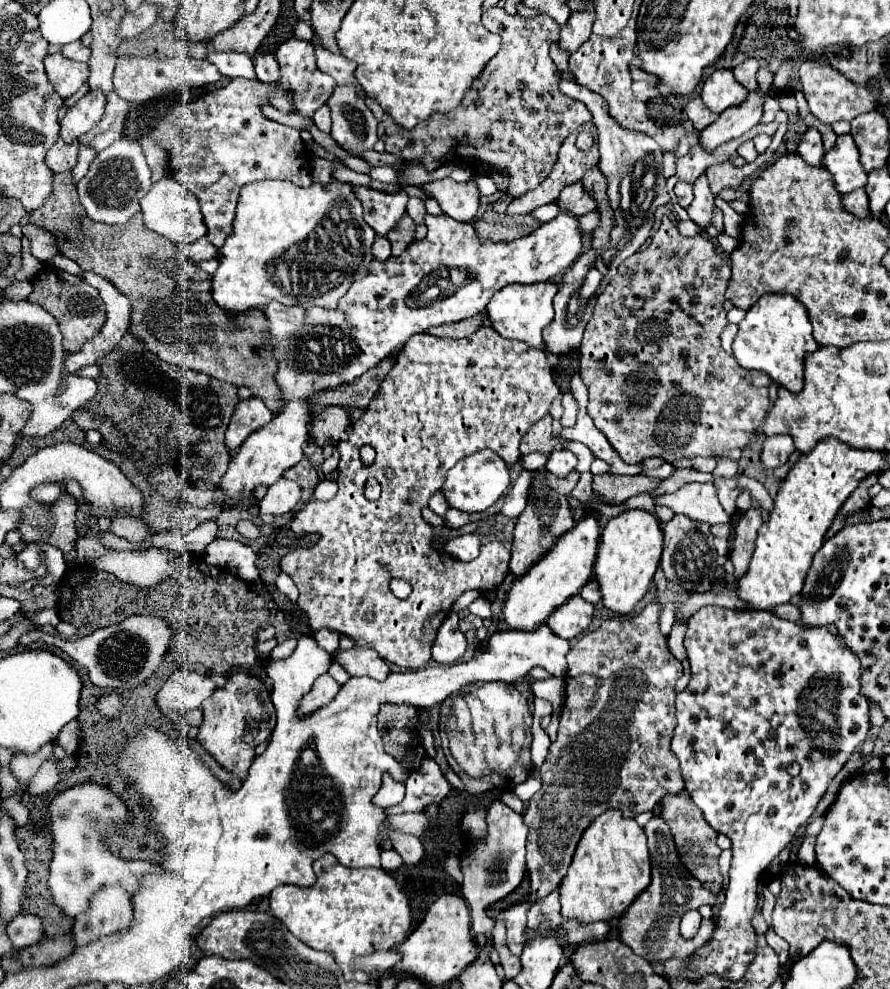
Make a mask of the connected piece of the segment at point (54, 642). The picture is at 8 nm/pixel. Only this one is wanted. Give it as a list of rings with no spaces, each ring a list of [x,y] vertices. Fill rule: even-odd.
[[[129,616],[123,622],[107,628],[99,628],[93,634],[79,638],[79,640],[63,640],[59,636],[43,634],[41,630],[33,628],[31,632],[23,634],[19,638],[19,644],[29,646],[37,640],[47,642],[49,646],[61,648],[67,656],[71,656],[75,662],[79,662],[83,668],[87,668],[91,682],[101,688],[137,688],[145,680],[151,678],[153,672],[161,666],[171,640],[171,628],[163,618],[157,616]]]

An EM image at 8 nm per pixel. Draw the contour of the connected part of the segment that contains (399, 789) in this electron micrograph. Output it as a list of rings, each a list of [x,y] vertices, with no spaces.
[[[385,774],[385,782],[383,782],[381,790],[377,792],[377,796],[373,800],[375,800],[375,804],[387,808],[387,806],[399,804],[403,796],[405,796],[405,786],[397,784],[397,782],[391,782],[391,778]]]

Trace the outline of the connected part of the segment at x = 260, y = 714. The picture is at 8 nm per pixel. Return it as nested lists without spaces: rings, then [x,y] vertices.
[[[245,672],[229,674],[227,684],[217,688],[203,706],[203,724],[197,740],[201,746],[239,780],[247,778],[249,766],[255,760],[255,746],[267,742],[275,728],[275,706],[265,684]]]

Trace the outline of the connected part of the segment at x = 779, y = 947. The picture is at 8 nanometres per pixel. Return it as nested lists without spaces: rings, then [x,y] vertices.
[[[773,928],[767,930],[765,940],[767,940],[767,944],[775,950],[775,954],[779,956],[779,962],[781,962],[781,964],[787,964],[787,962],[789,962],[789,956],[787,956],[787,942],[785,942],[783,938],[779,938]]]

